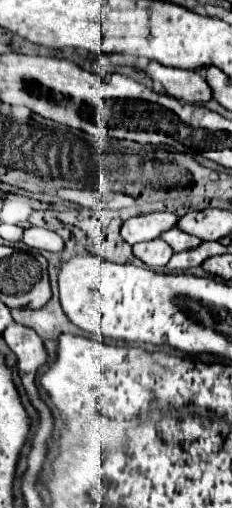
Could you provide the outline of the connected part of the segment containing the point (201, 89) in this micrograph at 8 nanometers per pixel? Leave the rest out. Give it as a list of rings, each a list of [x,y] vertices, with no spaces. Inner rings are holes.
[[[150,61],[144,69],[146,77],[160,83],[164,91],[176,99],[184,99],[188,103],[204,103],[212,99],[212,91],[204,77],[192,69],[178,69],[178,67],[164,67],[156,61]]]

